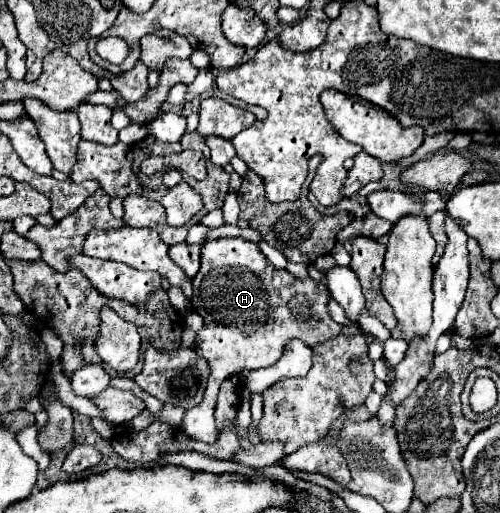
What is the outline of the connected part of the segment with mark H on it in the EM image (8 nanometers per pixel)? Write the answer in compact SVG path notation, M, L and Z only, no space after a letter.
M219 238L203 244L201 268L193 278L191 308L203 318L205 328L197 332L193 348L209 362L211 376L203 402L185 412L181 428L187 436L207 444L217 440L213 412L221 382L229 374L273 366L281 358L285 344L293 338L313 346L339 336L341 326L329 314L329 292L325 284L303 280L303 294L309 296L313 308L309 322L291 316L287 302L295 294L295 276L291 276L287 270L275 268L257 248L257 244L243 238Z

